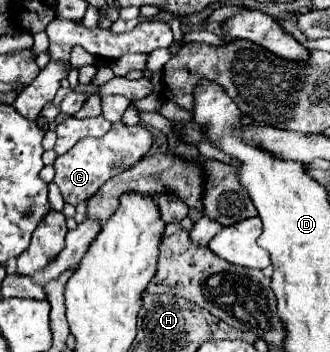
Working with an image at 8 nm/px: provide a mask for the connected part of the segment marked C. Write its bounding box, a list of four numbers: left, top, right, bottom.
[55,122,153,206]

